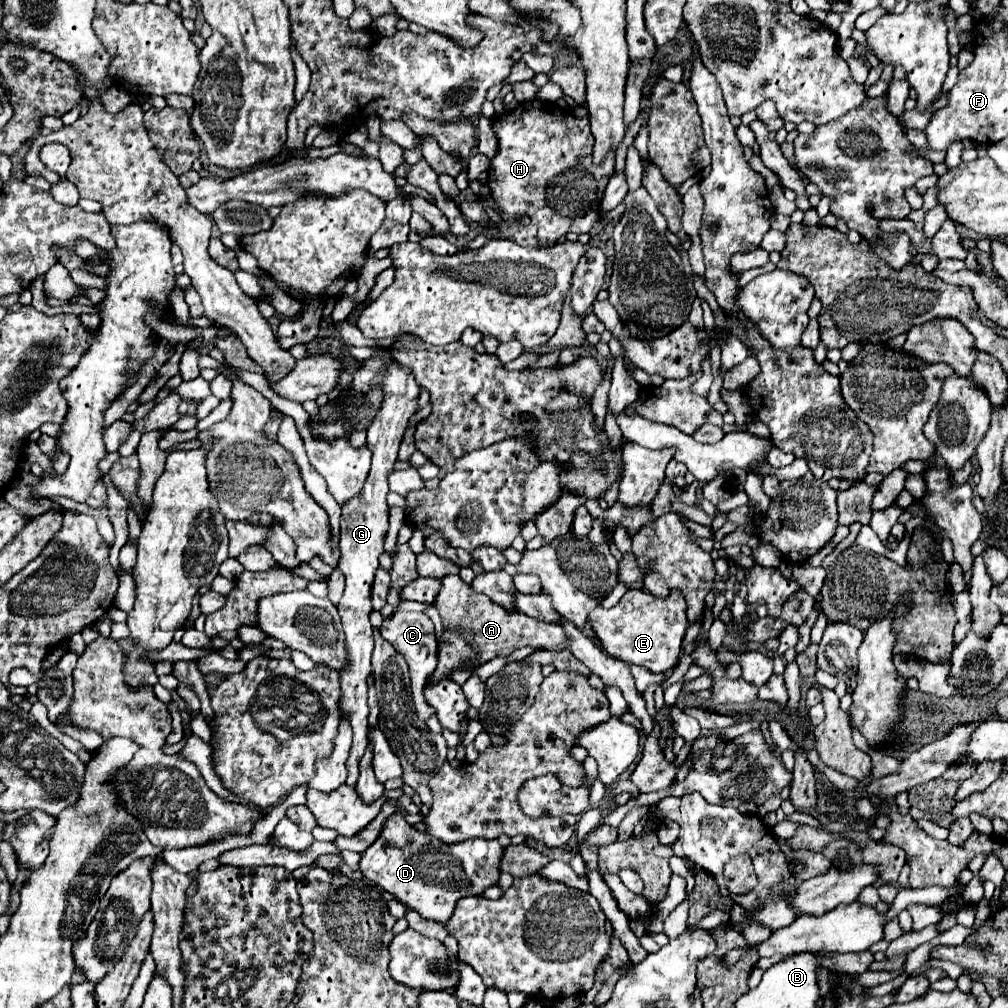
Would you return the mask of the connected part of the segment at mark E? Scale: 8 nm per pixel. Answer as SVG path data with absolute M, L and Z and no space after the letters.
M672 588L669 596L660 598L645 590L627 590L611 608L593 608L587 624L601 642L607 656L625 664L637 664L651 672L667 672L679 662L681 640L687 628L687 605L682 593Z

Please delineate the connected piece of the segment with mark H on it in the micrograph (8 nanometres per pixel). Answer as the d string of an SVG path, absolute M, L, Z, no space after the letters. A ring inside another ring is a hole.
M529 100L493 118L493 132L497 136L497 154L487 170L487 186L503 210L501 238L511 238L521 246L547 248L569 232L589 232L597 222L597 200L601 200L615 168L613 156L605 164L595 166L595 170L589 164L589 152L593 150L589 118L575 118L551 102ZM519 214L527 214L531 224L517 226L513 218Z

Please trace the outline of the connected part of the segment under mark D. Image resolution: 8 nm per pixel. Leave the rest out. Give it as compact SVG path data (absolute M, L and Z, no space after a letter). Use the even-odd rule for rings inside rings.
M395 812L387 818L379 838L361 854L359 870L369 880L391 892L411 910L427 920L445 922L453 914L455 902L465 896L479 896L485 888L495 886L499 878L501 844L497 840L465 840L465 844L441 844L417 832L405 818Z

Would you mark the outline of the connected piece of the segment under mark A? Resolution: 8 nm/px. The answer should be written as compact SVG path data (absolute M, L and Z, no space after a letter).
M461 576L441 578L441 590L435 604L441 612L443 624L449 630L459 630L469 636L469 644L473 644L481 664L495 656L509 656L513 650L523 646L539 650L565 650L569 646L569 638L559 624L541 624L539 620L533 620L521 612L505 612L505 608L493 604L487 596L477 594L467 582L461 580Z

